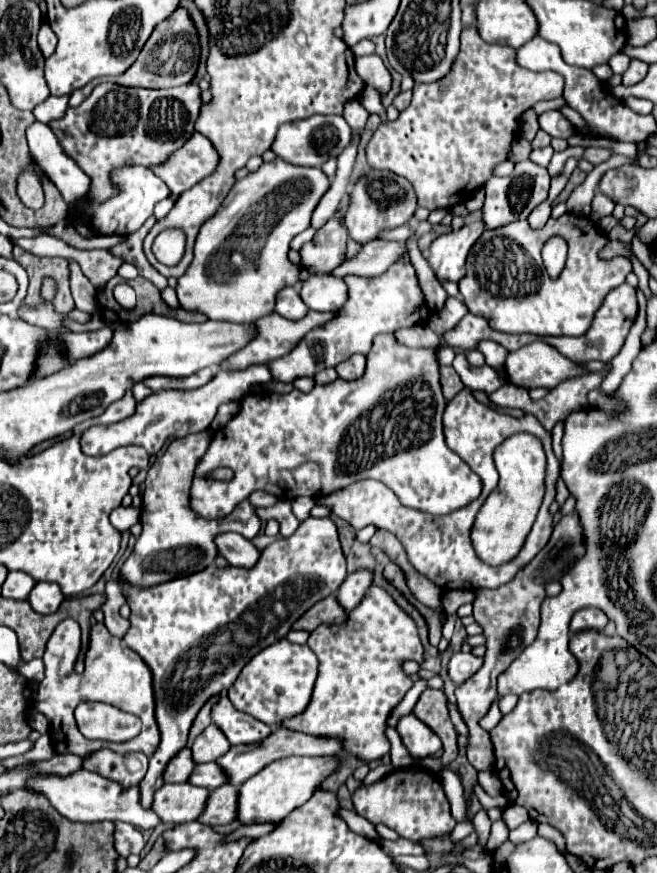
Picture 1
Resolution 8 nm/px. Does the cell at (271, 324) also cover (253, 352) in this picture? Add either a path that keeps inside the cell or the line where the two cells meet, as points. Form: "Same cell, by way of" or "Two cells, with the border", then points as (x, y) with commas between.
Same cell, by way of (270, 349)

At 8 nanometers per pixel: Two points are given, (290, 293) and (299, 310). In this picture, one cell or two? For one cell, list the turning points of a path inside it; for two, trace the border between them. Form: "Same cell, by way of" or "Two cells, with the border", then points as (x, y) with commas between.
Same cell, by way of (296, 302)

